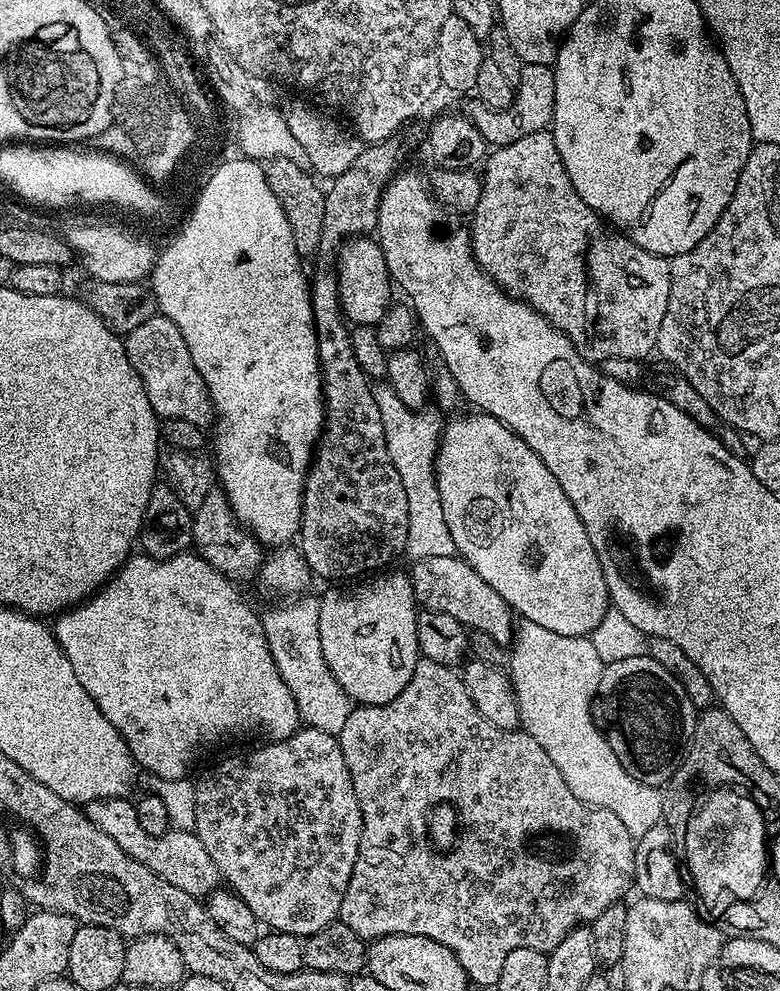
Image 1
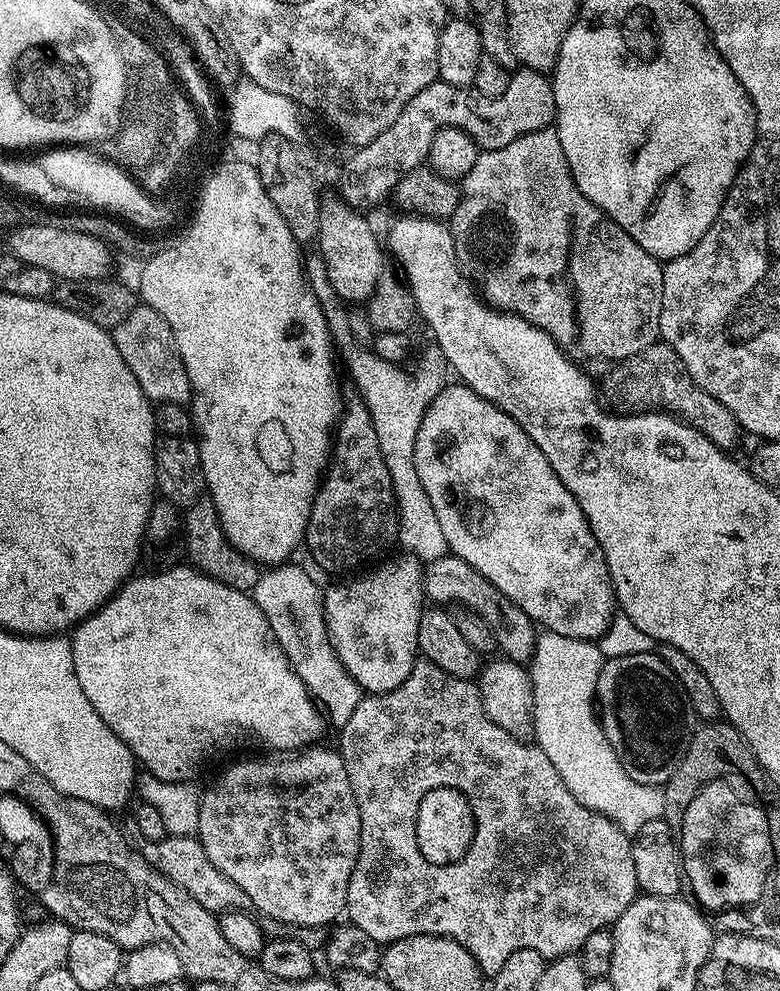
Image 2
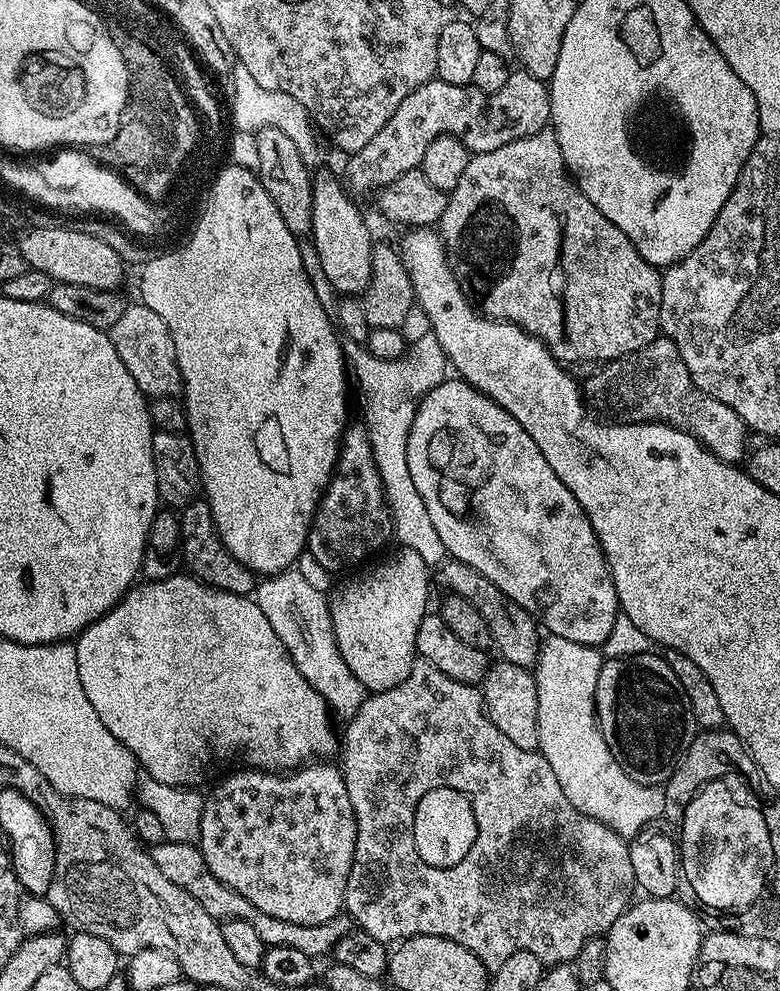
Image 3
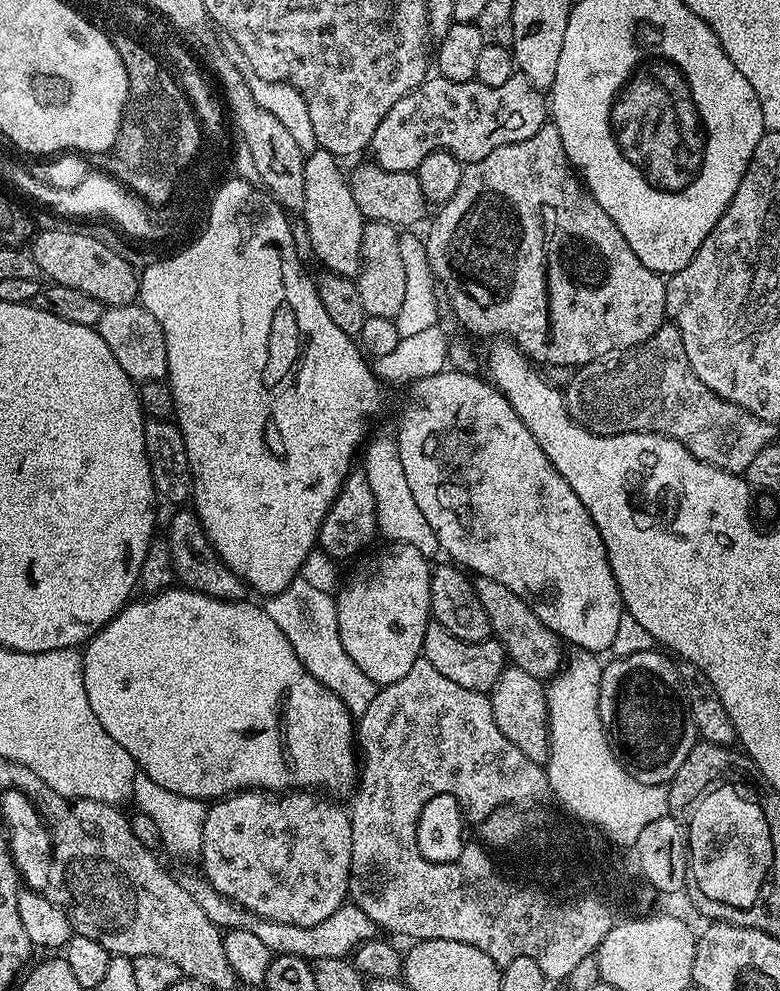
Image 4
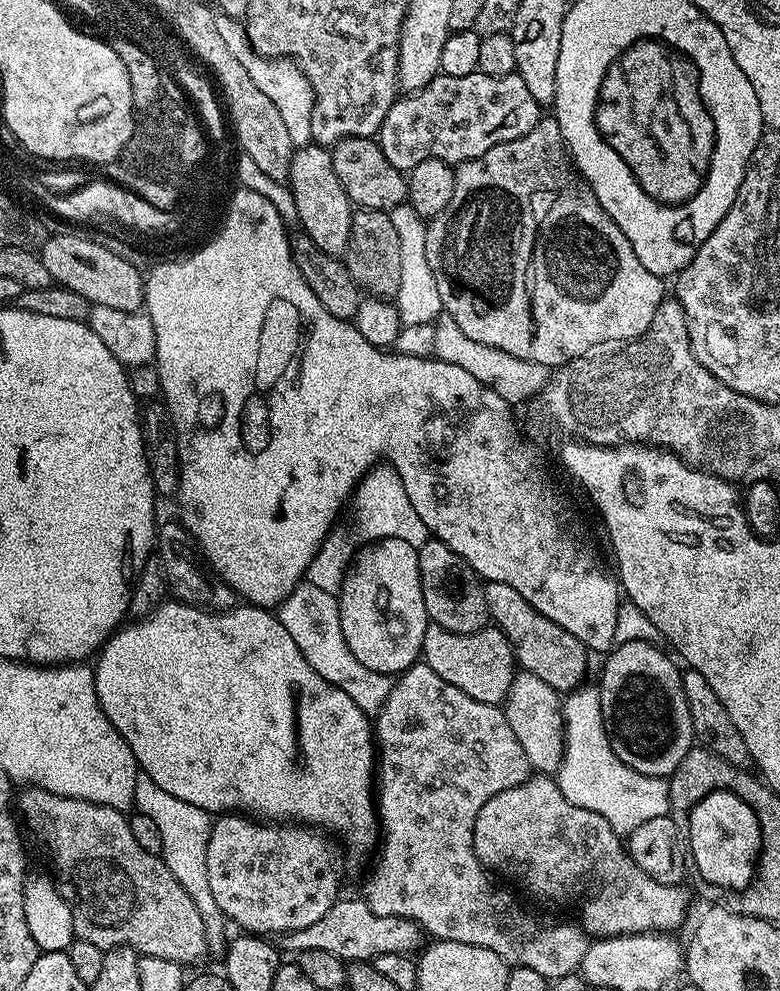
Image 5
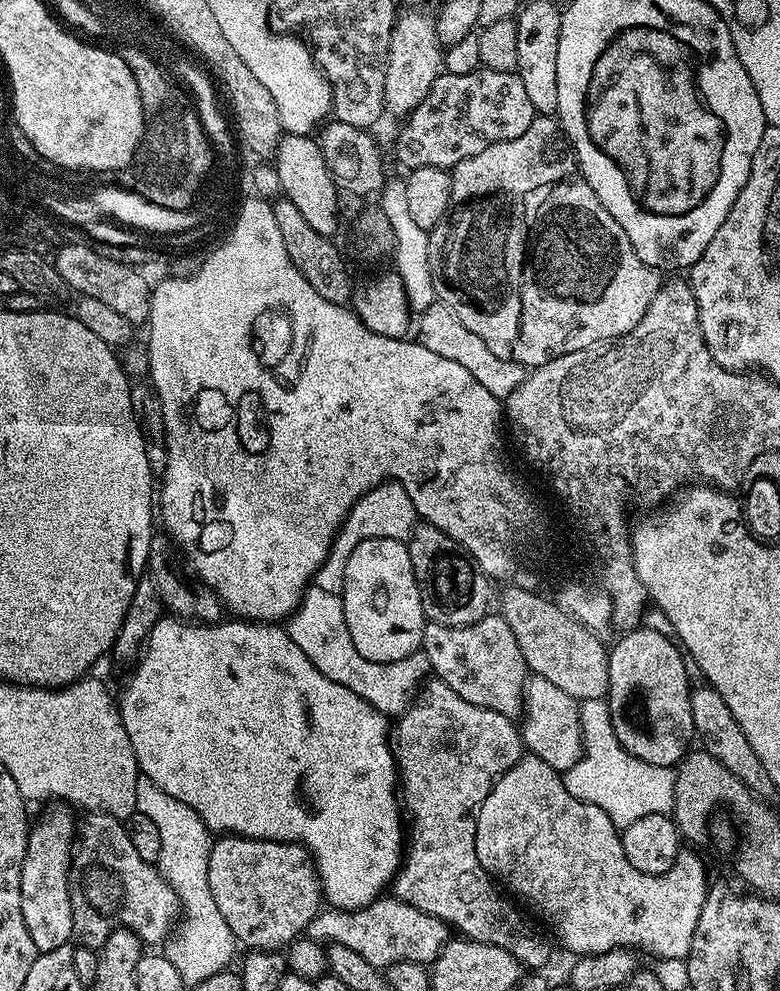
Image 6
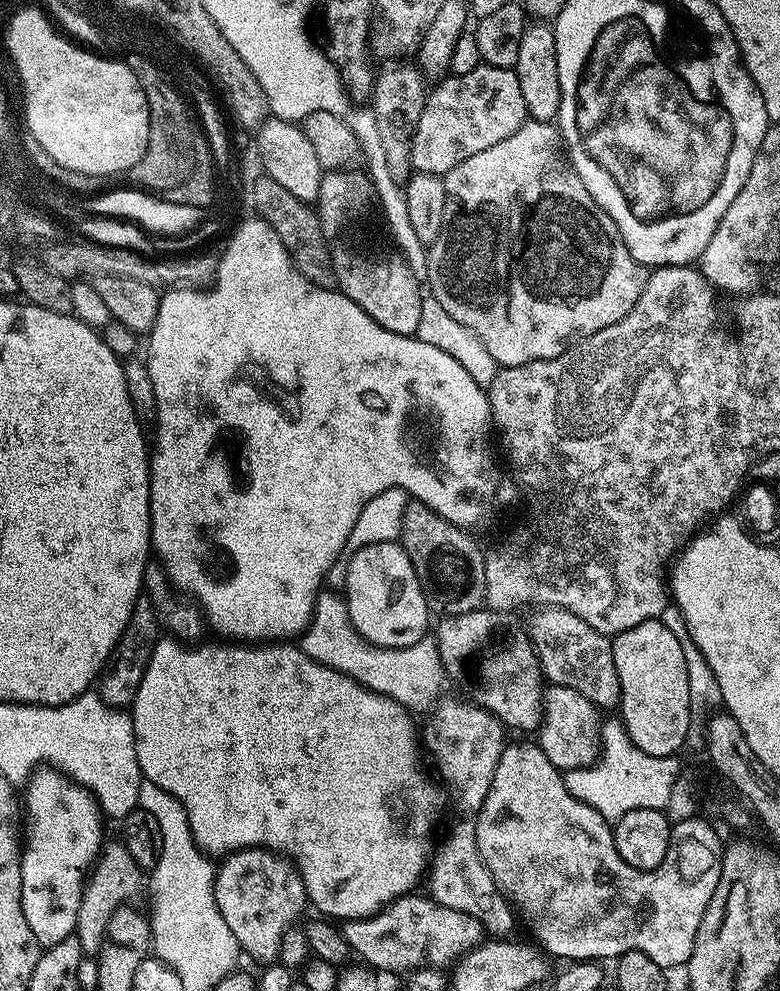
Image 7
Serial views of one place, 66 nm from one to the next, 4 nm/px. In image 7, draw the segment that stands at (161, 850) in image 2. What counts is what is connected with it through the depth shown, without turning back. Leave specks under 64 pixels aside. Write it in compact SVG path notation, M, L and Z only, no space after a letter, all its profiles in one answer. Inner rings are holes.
M416 895L398 896L391 904L381 908L372 916L367 916L365 920L343 921L342 931L346 942L357 957L360 955L369 964L365 964L369 969L381 968L384 972L401 972L401 974L407 974L413 968L443 969L444 964L451 965L485 939L484 928L468 914L462 914L460 910L450 910L450 906L442 906L427 895Z

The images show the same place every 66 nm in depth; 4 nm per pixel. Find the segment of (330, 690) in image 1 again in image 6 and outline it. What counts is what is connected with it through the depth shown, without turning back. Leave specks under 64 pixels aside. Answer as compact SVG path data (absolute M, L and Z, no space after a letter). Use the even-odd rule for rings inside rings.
M315 586L305 588L300 605L287 617L286 627L290 638L294 638L294 646L298 646L298 650L302 650L302 654L306 654L306 658L310 658L313 666L326 674L330 682L338 682L338 686L354 690L358 698L370 702L370 706L385 714L403 712L412 703L422 681L430 672L423 651L410 654L398 662L385 664L362 658L362 654L354 650L354 642L346 626L343 599L329 594L327 590L318 590Z

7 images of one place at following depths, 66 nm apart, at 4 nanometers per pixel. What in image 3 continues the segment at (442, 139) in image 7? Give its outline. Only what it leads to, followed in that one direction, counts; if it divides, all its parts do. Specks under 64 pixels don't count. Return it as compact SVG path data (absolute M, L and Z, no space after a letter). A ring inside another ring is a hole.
M523 70L509 71L506 86L497 92L483 92L471 84L451 84L438 78L427 80L418 86L418 90L402 98L402 106L390 114L390 122L386 122L362 150L347 157L347 191L357 197L367 192L375 193L397 180L402 173L419 168L426 146L439 136L456 136L472 154L489 152L498 150L498 146L506 146L506 142L538 134L549 127L551 118L549 85Z

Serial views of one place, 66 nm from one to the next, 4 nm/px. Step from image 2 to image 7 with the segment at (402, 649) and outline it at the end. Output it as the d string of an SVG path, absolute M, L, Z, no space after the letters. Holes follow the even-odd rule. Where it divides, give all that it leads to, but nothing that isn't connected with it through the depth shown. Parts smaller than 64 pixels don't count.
M391 540L378 542L370 546L362 546L352 556L347 557L344 573L342 595L348 601L348 613L354 630L362 639L379 648L401 648L414 646L414 642L425 639L430 613L423 597L422 586L419 585L418 575L414 572L410 558L402 544Z

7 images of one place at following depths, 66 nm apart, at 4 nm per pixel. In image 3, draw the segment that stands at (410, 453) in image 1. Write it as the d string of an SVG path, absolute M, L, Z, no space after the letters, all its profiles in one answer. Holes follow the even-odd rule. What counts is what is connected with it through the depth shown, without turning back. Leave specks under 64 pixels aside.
M431 334L412 342L397 360L374 358L374 354L370 354L367 347L356 338L345 339L342 347L351 375L352 372L356 375L356 384L364 395L363 419L372 442L374 462L378 462L378 474L382 474L388 508L392 511L395 539L400 539L399 543L403 547L414 550L414 554L419 554L422 562L429 566L439 565L446 553L442 538L438 538L438 530L434 530L430 510L426 510L426 502L422 502L422 494L418 494L414 478L410 476L408 435L424 395L449 375L448 356L442 350L438 338Z

